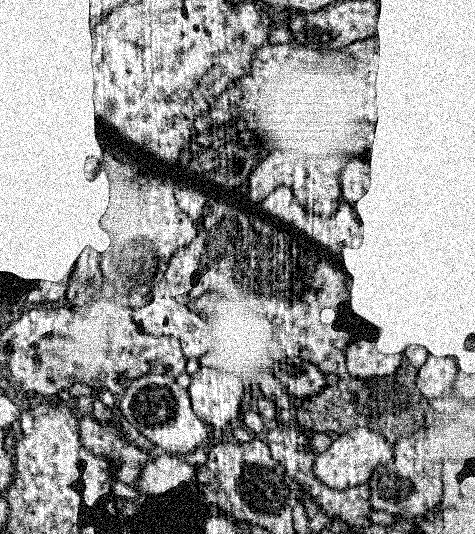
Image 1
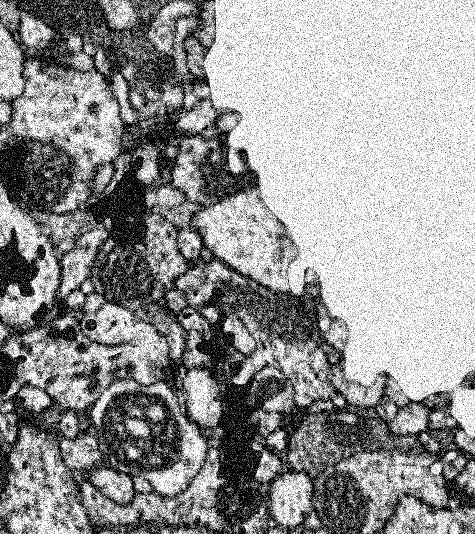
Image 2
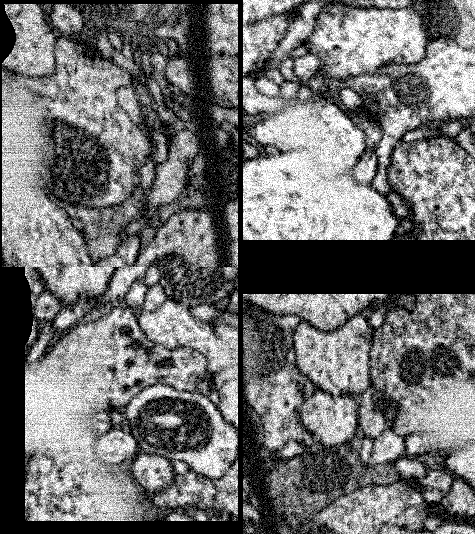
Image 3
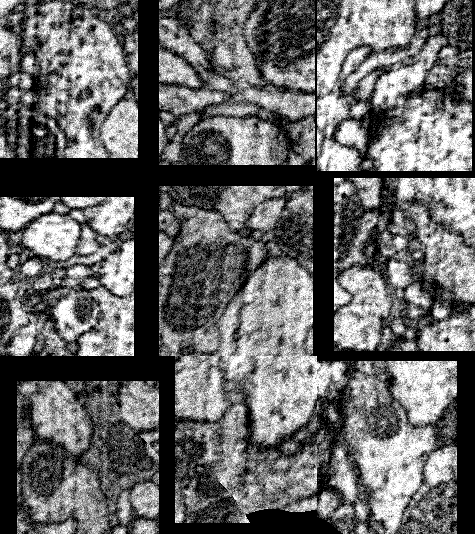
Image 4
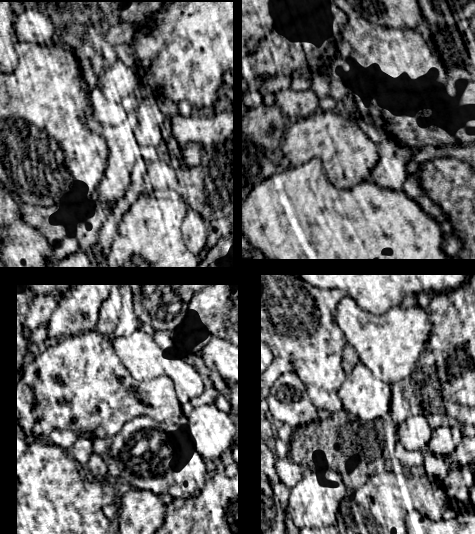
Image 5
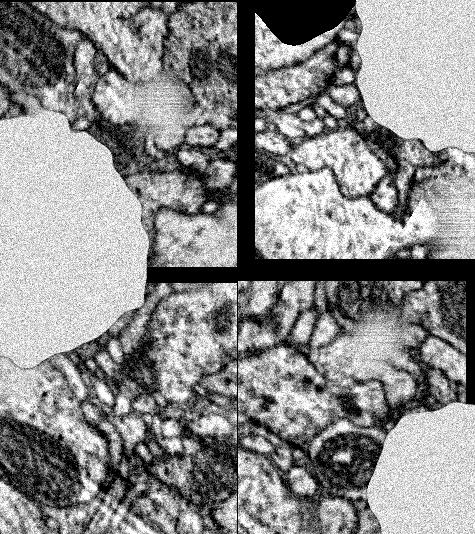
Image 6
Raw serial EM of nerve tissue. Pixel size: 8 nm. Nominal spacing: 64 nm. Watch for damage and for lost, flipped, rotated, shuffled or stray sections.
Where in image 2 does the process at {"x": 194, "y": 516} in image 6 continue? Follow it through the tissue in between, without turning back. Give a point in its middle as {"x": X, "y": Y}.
{"x": 190, "y": 246}

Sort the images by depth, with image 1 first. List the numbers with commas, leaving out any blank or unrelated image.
1, 4, 5, 6, 3, 2

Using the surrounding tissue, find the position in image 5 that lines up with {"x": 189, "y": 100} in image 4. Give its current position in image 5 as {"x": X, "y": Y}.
{"x": 113, "y": 297}

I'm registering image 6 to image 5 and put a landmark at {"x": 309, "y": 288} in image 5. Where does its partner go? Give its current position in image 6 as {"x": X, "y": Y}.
{"x": 56, "y": 27}

